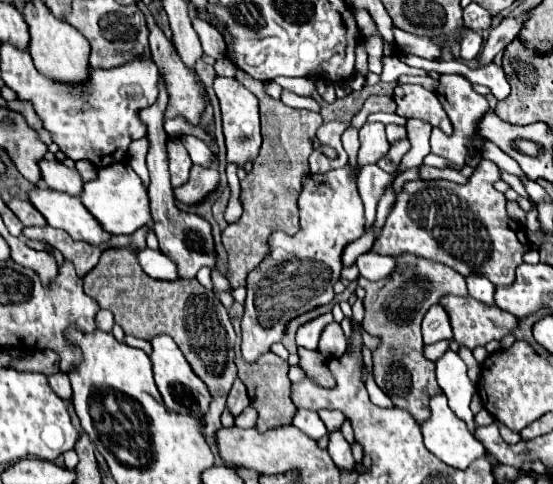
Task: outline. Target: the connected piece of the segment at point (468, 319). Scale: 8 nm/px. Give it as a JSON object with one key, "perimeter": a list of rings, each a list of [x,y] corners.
{"perimeter":[[[447,295],[439,303],[449,313],[453,337],[461,347],[475,349],[479,345],[487,345],[493,339],[501,341],[505,335],[515,333],[519,327],[519,319],[515,315],[475,301],[473,297],[463,299]]]}

